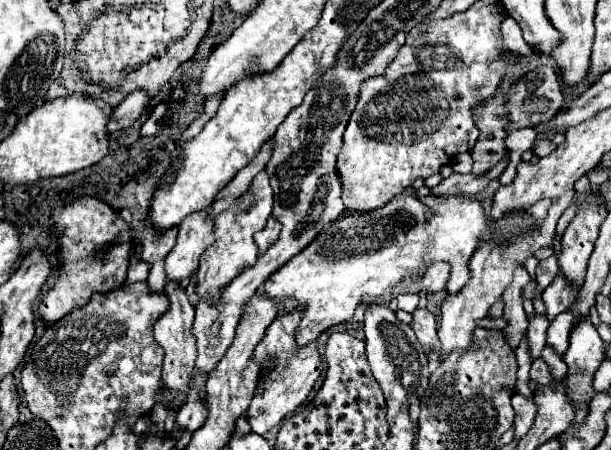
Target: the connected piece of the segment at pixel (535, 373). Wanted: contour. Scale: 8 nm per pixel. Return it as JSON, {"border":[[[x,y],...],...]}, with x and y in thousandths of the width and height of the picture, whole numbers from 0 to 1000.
{"border":[[[877,798],[871,807],[871,820],[867,820],[867,838],[874,838],[877,847],[884,847],[887,856],[900,851],[903,847],[903,833],[900,833],[900,816],[894,811],[890,798]]]}

